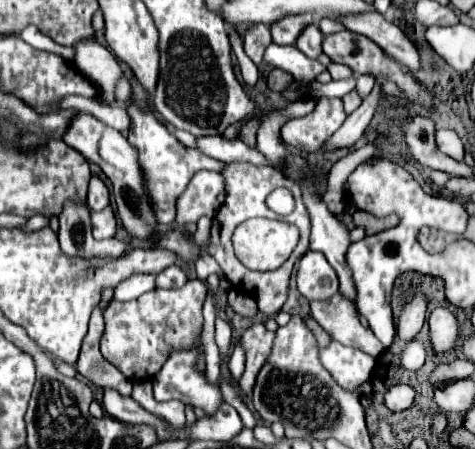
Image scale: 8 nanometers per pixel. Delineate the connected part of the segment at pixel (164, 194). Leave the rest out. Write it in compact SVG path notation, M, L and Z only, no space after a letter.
M130 101L126 105L126 111L130 115L130 133L128 133L128 141L138 147L138 153L142 157L142 171L146 171L146 187L150 187L150 197L154 199L154 207L158 211L158 221L166 227L174 225L174 217L176 217L176 201L178 197L186 191L188 181L192 179L192 175L196 171L208 169L208 171L220 171L222 163L218 163L216 159L210 159L206 155L198 155L198 151L184 147L168 129L164 123L160 123L156 119L156 115L152 113L152 105L150 103L138 103L138 101Z

